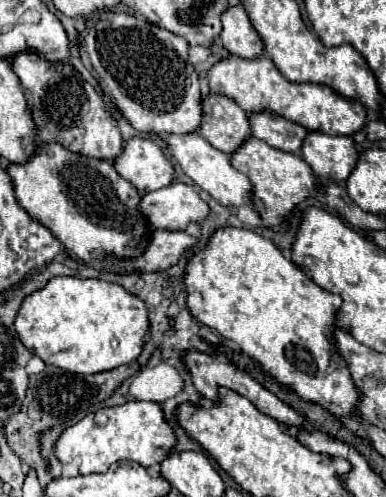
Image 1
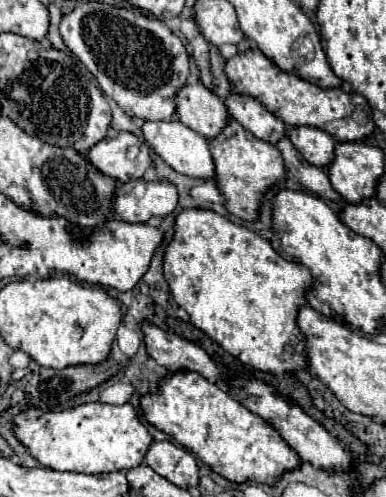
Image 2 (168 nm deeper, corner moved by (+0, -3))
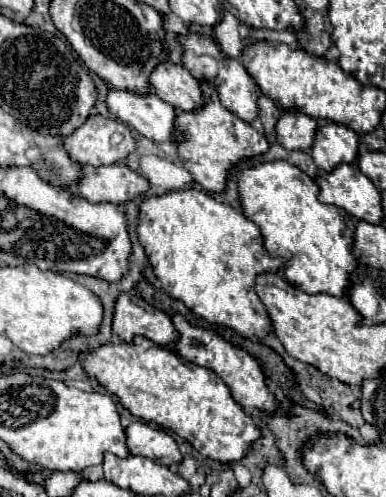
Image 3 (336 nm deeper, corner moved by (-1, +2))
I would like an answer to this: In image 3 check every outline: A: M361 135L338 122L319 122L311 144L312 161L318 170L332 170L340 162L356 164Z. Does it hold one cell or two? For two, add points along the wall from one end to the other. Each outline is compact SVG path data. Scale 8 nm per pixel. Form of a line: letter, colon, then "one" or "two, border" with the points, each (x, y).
A: one

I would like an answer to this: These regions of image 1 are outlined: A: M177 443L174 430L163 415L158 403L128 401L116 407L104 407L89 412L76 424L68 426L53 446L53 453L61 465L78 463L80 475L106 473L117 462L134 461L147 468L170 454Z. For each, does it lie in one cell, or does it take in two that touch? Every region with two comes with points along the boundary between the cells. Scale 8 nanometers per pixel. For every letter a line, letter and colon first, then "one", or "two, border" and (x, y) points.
A: one

